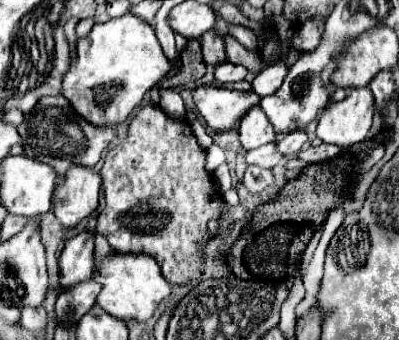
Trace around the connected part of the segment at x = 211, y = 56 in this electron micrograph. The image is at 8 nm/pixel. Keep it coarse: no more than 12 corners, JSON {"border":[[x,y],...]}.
{"border":[[214,31],[200,47],[208,69],[226,61],[224,41]]}

